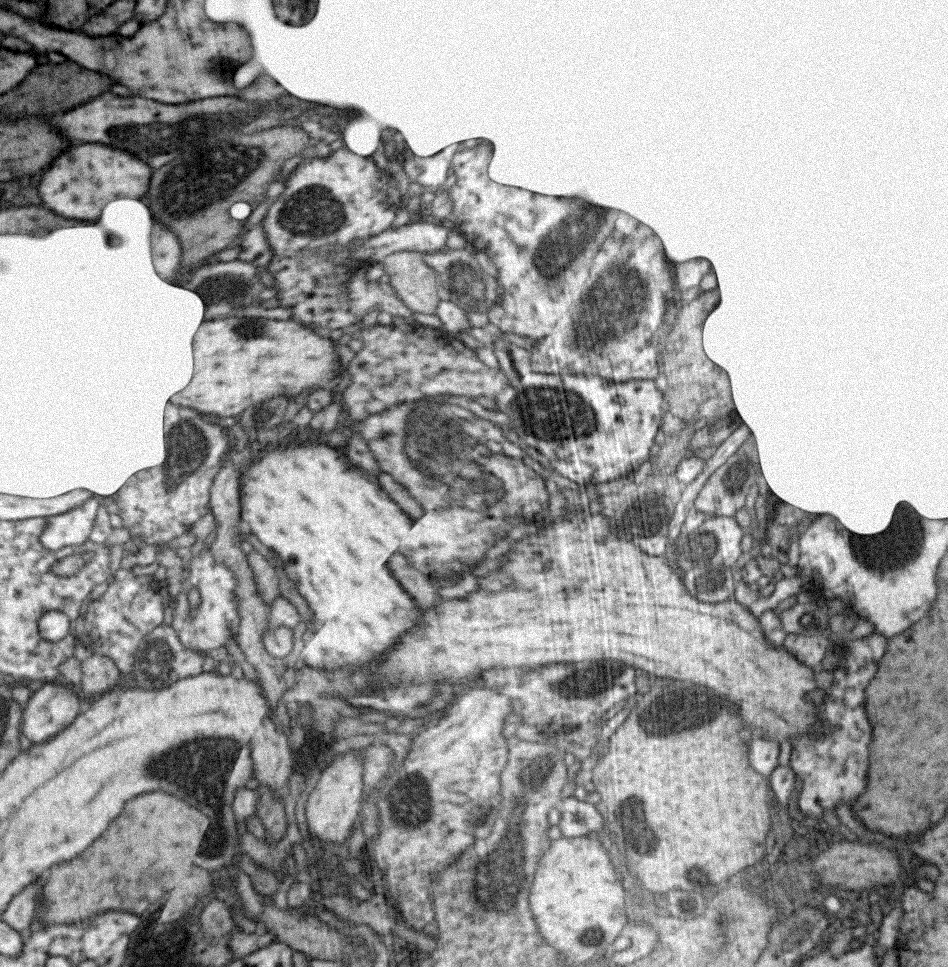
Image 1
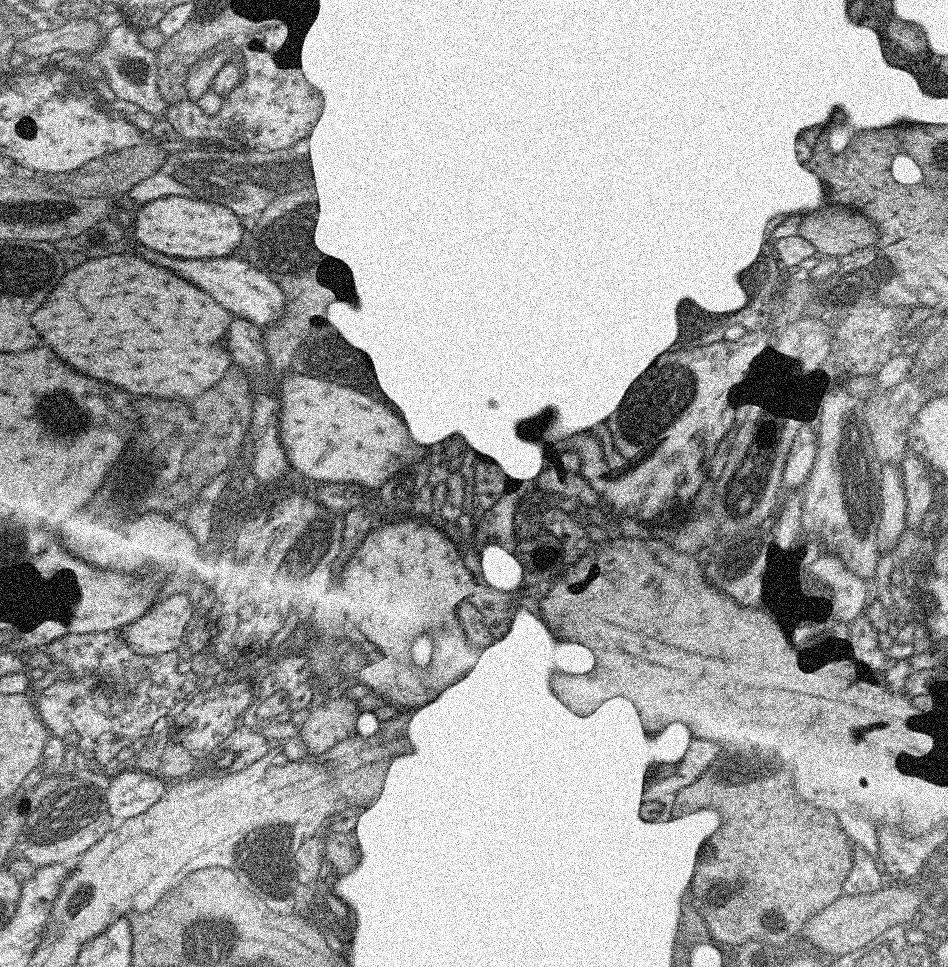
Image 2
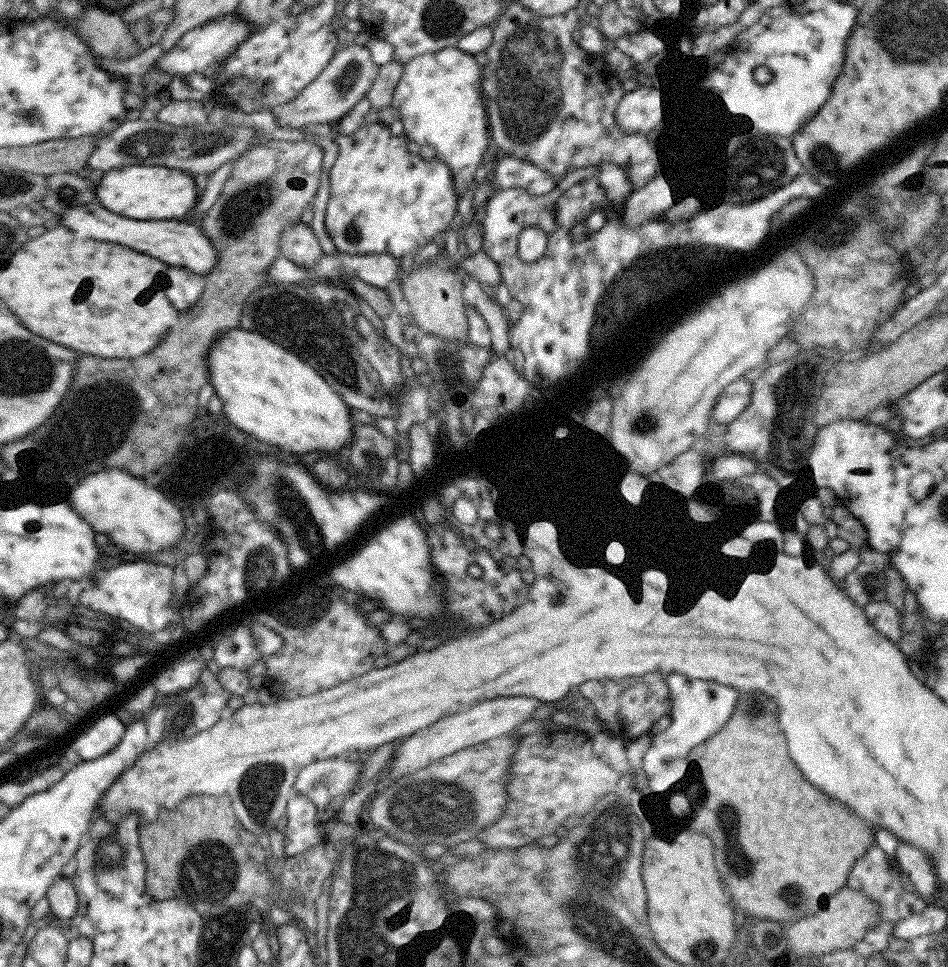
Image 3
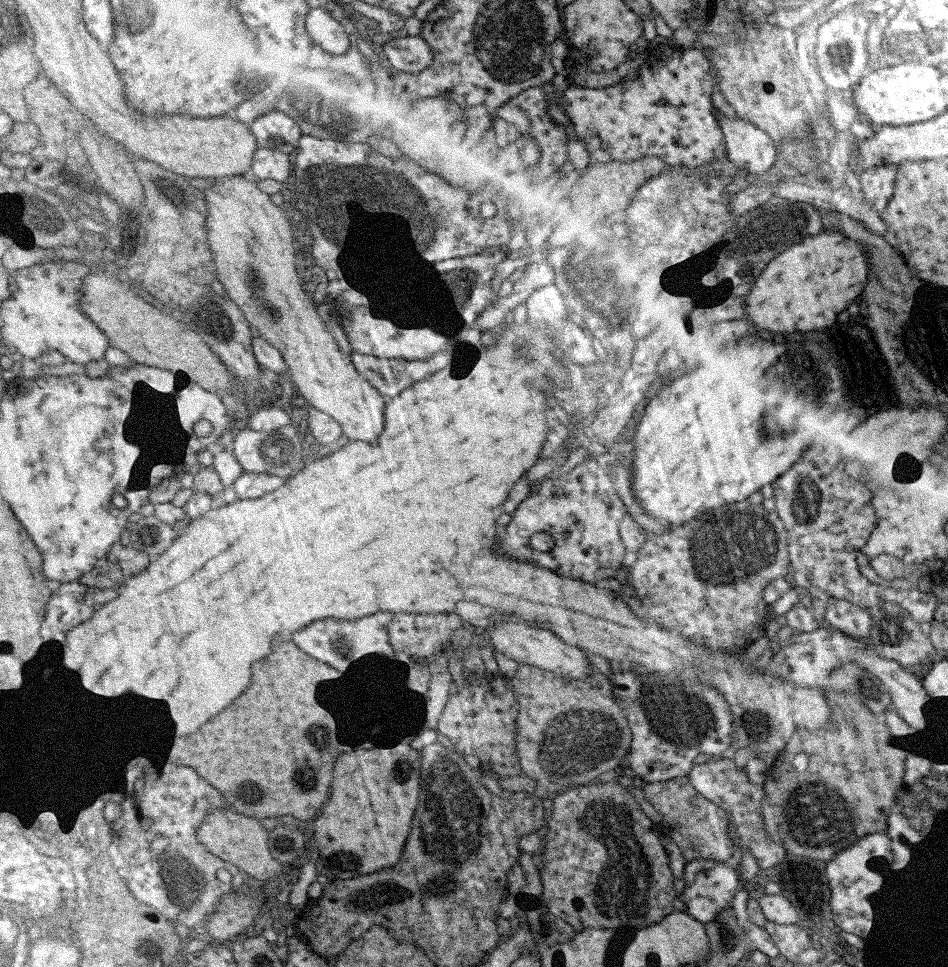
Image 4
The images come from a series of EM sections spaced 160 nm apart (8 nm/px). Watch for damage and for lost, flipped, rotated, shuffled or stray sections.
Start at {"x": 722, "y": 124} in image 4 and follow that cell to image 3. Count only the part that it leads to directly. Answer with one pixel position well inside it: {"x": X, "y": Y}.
{"x": 300, "y": 243}

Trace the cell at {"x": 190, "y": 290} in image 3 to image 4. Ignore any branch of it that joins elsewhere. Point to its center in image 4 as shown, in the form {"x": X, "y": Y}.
{"x": 878, "y": 184}

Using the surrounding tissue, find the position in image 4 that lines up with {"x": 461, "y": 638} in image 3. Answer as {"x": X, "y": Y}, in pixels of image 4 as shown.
{"x": 576, "y": 574}

